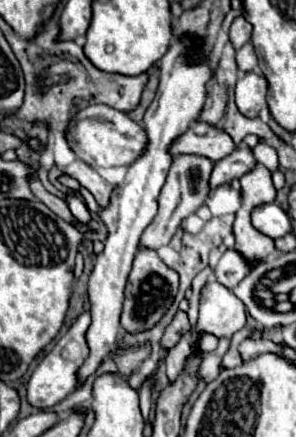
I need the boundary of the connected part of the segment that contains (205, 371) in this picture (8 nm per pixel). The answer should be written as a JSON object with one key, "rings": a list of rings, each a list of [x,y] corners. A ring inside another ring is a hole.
{"rings":[[[221,338],[217,350],[205,352],[201,356],[201,364],[199,364],[199,370],[197,370],[199,382],[205,382],[207,384],[207,382],[211,382],[211,380],[217,378],[217,374],[221,370],[221,358],[229,350],[229,346],[231,346],[231,340],[229,338]]]}

